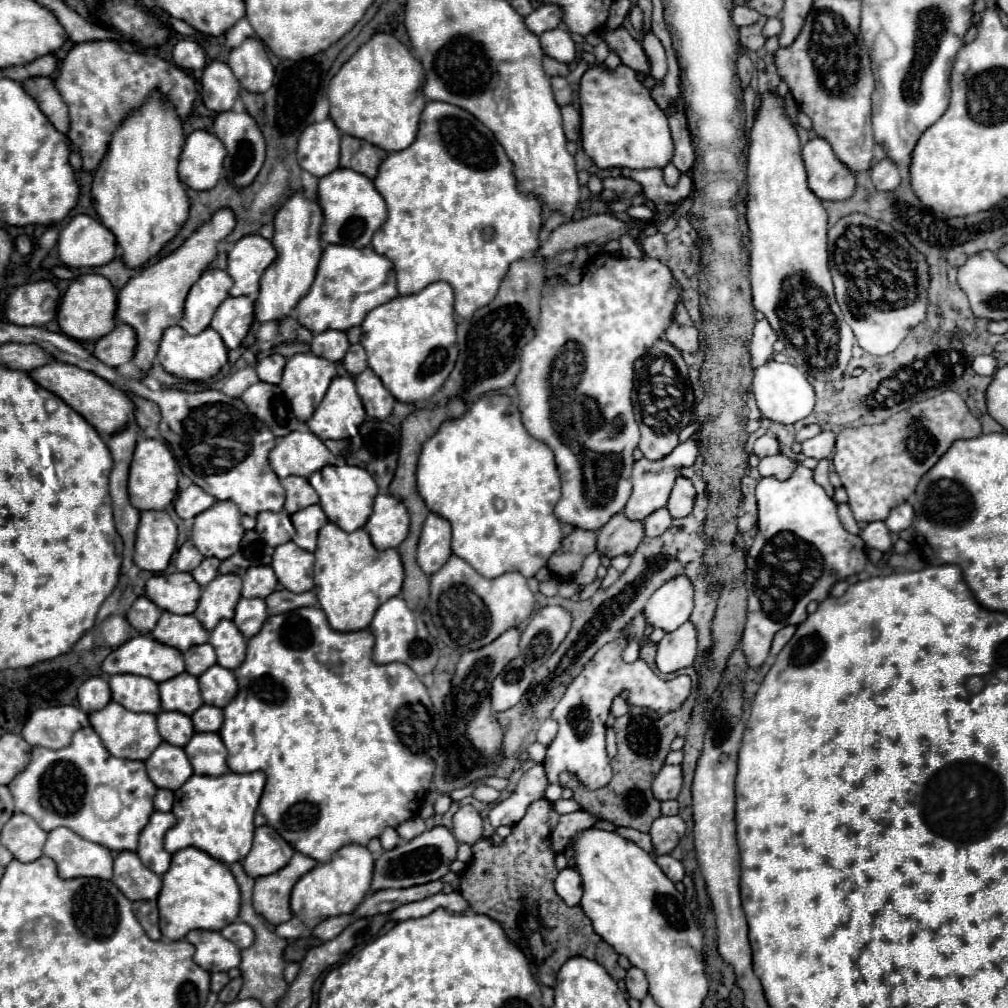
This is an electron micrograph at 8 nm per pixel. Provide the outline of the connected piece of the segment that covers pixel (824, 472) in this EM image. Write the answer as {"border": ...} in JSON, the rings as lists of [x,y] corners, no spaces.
{"border":[[[819,460],[817,468],[813,470],[815,472],[815,482],[833,498],[833,486],[829,484],[829,460]]]}

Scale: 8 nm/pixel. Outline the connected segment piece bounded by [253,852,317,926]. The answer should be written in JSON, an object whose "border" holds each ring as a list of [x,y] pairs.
{"border":[[[295,852],[285,868],[255,880],[253,908],[273,926],[289,922],[289,918],[293,918],[293,912],[289,908],[291,890],[297,884],[297,880],[309,870],[313,870],[315,866],[317,860],[301,852]]]}

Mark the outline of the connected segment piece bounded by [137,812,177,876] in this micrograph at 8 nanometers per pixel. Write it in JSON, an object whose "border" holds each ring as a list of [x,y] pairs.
{"border":[[[153,812],[153,816],[149,818],[147,826],[143,828],[141,836],[139,836],[139,846],[137,846],[137,856],[141,858],[141,862],[145,866],[149,866],[149,870],[153,870],[155,874],[163,876],[165,870],[169,868],[171,862],[171,854],[165,852],[163,848],[163,838],[165,838],[165,830],[169,830],[169,826],[173,826],[173,822],[177,822],[177,818],[173,818],[171,812]]]}

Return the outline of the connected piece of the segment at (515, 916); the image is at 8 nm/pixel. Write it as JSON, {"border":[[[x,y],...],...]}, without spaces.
{"border":[[[541,798],[527,808],[501,846],[495,848],[485,838],[479,840],[473,846],[473,864],[467,866],[469,874],[465,874],[469,886],[465,886],[465,894],[461,896],[467,902],[477,902],[477,906],[469,908],[475,914],[485,914],[495,920],[507,938],[517,942],[517,948],[535,964],[541,984],[555,986],[557,970],[573,956],[597,960],[613,980],[623,980],[627,970],[619,966],[617,952],[595,934],[581,906],[569,908],[553,888],[557,870],[553,864],[555,852],[551,850],[551,810],[551,804]]]}

